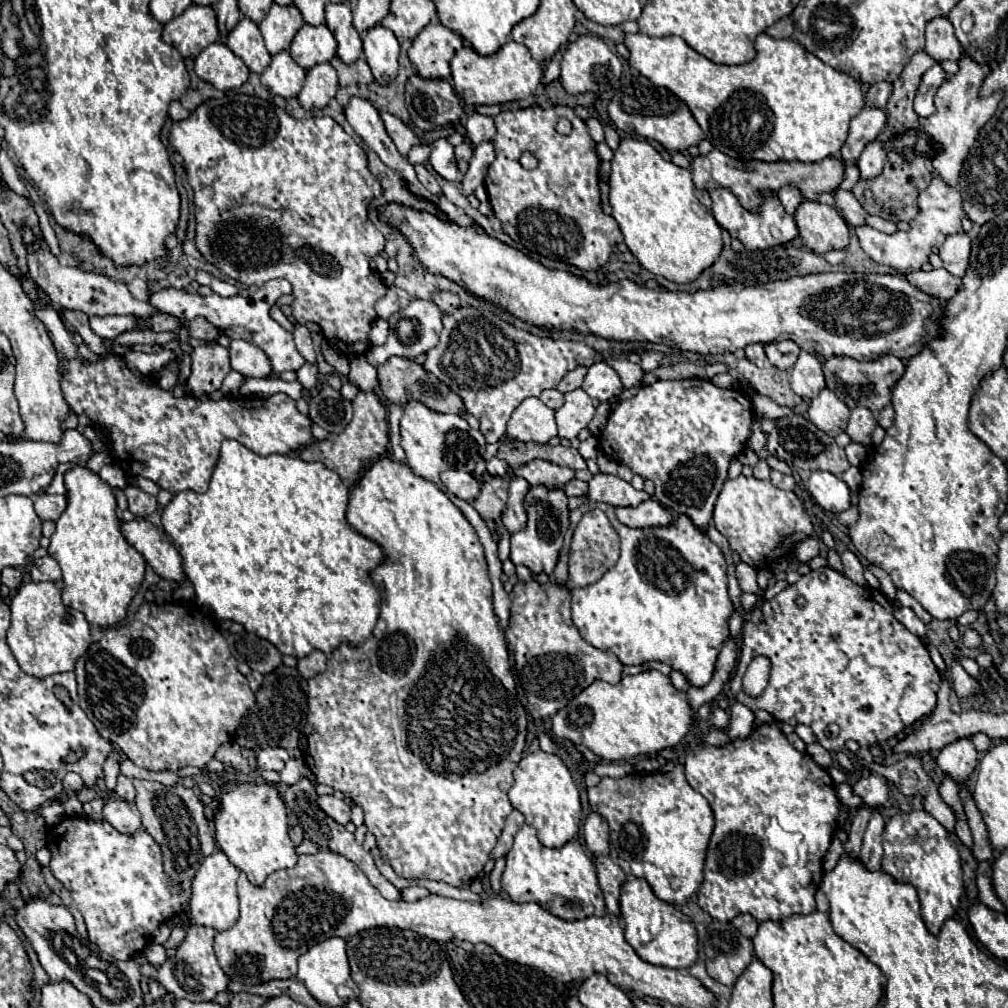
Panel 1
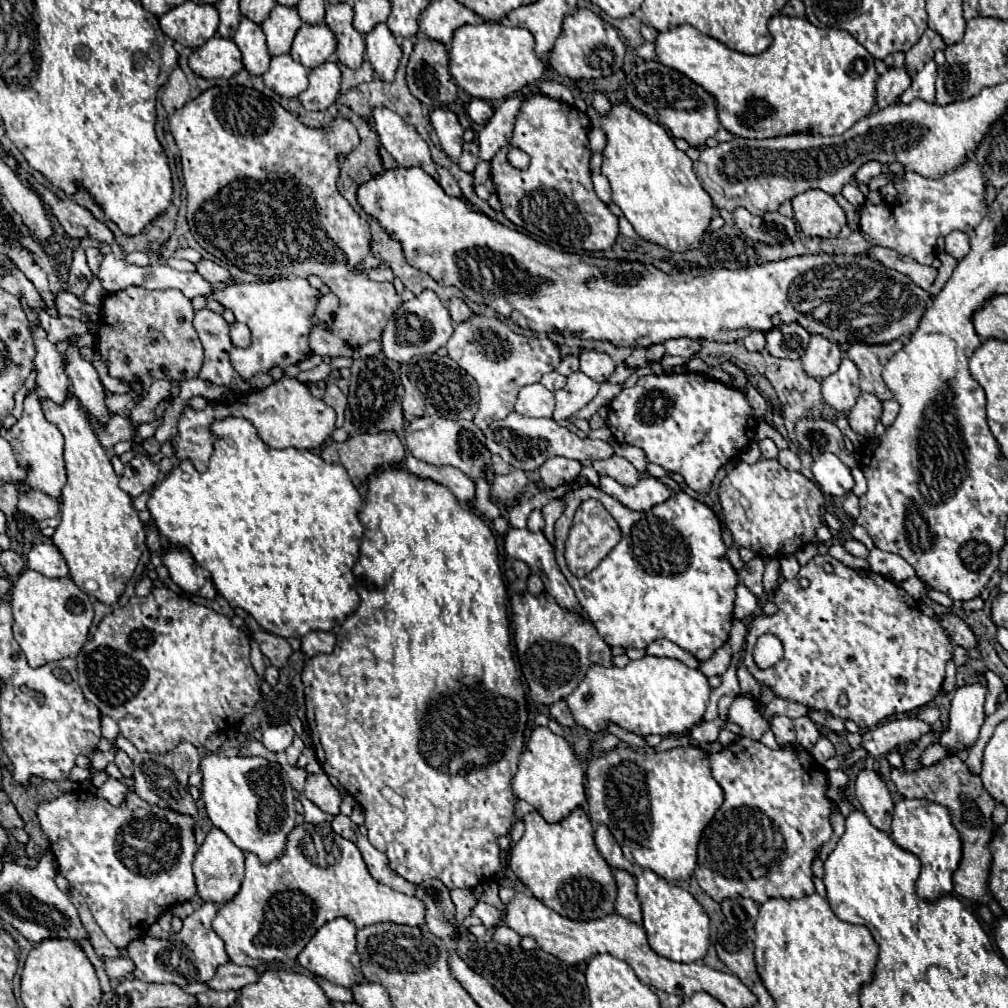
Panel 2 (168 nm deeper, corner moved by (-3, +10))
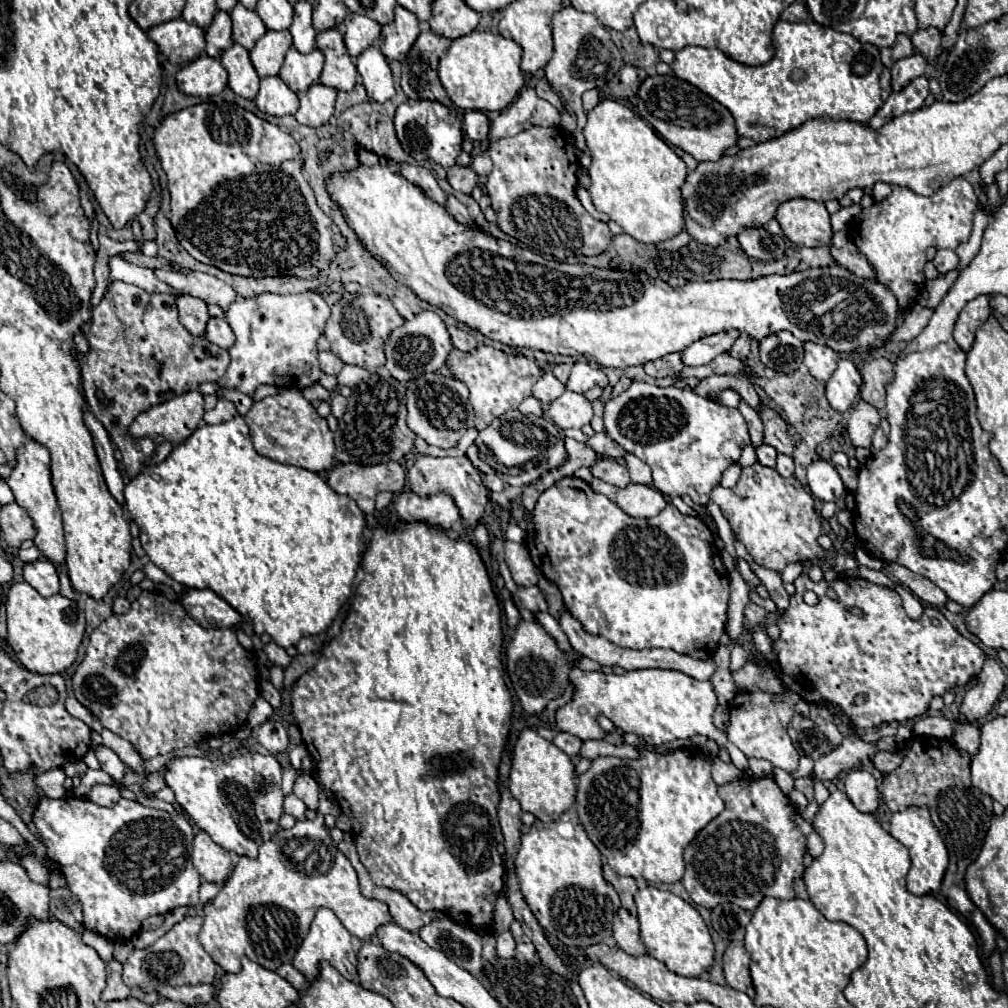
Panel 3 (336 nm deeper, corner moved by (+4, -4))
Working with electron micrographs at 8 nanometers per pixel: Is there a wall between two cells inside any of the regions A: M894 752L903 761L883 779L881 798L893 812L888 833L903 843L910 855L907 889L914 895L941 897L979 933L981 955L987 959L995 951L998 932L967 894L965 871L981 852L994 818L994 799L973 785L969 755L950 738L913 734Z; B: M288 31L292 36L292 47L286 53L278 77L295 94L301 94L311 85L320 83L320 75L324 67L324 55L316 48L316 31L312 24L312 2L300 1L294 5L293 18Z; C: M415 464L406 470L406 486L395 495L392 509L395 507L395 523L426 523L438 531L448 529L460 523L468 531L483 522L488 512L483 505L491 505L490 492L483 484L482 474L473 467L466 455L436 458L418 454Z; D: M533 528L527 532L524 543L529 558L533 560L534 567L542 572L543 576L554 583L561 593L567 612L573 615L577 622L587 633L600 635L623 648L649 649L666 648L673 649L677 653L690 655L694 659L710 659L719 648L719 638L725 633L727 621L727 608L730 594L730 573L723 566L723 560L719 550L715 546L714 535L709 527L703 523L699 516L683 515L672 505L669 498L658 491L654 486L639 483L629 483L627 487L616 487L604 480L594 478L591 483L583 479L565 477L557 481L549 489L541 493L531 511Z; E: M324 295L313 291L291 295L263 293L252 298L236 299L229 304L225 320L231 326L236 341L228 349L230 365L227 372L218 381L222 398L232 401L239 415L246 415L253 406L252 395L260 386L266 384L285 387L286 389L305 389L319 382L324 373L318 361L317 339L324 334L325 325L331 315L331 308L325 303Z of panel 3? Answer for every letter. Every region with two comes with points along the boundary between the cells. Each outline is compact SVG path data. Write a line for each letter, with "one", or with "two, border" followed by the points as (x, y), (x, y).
A: two, border (893, 813), (912, 805), (928, 811), (948, 854), (939, 896)
B: two, border (292, 45), (302, 53), (316, 48)
C: two, border (407, 486), (415, 494), (422, 497), (445, 493), (457, 507), (459, 522)
D: two, border (590, 483), (594, 490), (604, 494), (632, 516), (650, 517), (656, 515), (668, 500)
E: two, border (221, 388), (240, 390), (251, 396)

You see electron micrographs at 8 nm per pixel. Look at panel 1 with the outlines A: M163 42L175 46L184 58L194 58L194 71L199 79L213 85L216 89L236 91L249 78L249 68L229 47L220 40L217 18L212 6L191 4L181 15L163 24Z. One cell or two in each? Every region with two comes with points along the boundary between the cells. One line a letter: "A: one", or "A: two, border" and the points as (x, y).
A: two, border (220, 40), (209, 44), (194, 58)

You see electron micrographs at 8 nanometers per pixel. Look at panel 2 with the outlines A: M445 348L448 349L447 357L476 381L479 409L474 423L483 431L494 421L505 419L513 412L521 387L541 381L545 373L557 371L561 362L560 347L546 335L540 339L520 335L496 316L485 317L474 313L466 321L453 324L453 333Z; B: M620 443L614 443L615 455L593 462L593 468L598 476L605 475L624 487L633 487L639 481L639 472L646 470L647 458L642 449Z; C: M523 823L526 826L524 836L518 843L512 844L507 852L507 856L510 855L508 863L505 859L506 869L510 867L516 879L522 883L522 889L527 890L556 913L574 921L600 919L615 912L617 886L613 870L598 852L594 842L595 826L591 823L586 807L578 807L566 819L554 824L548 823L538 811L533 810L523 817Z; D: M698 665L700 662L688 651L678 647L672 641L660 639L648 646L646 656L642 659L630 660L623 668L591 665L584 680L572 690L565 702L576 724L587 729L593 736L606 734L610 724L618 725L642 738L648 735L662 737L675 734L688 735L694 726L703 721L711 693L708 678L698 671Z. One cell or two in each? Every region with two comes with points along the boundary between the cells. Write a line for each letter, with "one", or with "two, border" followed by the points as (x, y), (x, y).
A: one
B: two, border (615, 454), (625, 458), (639, 471)
C: one
D: two, border (646, 654), (677, 658), (687, 666), (696, 669)

